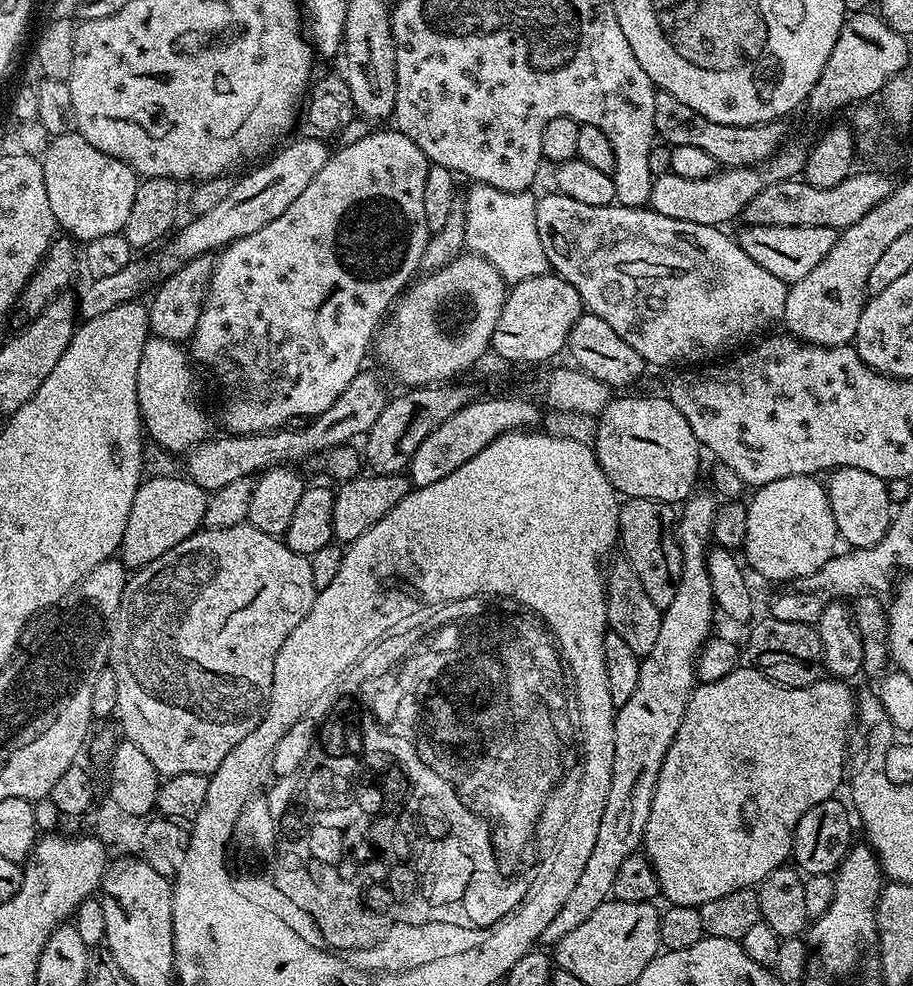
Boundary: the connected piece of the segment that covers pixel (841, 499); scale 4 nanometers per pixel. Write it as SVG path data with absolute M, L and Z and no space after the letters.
M858 466L833 468L828 478L828 501L834 514L837 537L843 543L845 540L848 543L847 547L852 550L872 548L878 542L882 542L894 519L894 501L888 495L886 481L869 474L866 470L858 470Z

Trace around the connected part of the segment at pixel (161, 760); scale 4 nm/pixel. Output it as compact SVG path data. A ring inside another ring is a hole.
M247 522L229 528L201 527L190 538L178 542L174 550L166 550L162 558L154 558L145 568L135 569L128 577L128 585L118 606L116 620L112 624L112 634L108 642L108 659L118 678L118 702L114 713L120 719L123 739L134 742L150 762L154 762L161 777L174 774L212 774L223 765L226 754L234 750L262 722L264 711L270 698L270 686L274 682L274 658L282 650L282 642L290 638L294 626L310 614L310 606L316 600L317 588L310 575L310 559L290 550L290 546L278 536L271 536Z

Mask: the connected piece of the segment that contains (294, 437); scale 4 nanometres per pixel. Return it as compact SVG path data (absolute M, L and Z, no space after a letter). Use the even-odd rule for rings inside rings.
M362 370L359 374L353 378L350 382L350 386L346 386L346 390L342 390L342 394L338 394L338 398L334 402L334 406L330 406L325 410L320 416L311 417L307 421L308 424L305 428L296 428L300 426L285 426L282 428L276 429L274 432L259 432L258 434L250 434L249 436L234 436L231 434L220 434L220 437L215 440L215 438L209 438L207 440L202 441L201 444L195 444L193 448L189 448L186 455L183 457L184 460L184 468L183 471L186 473L187 479L194 481L198 487L203 488L205 492L211 494L217 492L222 486L227 486L228 483L234 482L237 478L246 478L247 476L255 477L257 474L266 471L267 468L275 468L277 466L286 466L291 462L296 462L292 460L300 460L306 456L314 456L318 452L324 452L323 454L329 453L334 448L343 448L345 446L351 445L353 443L352 439L357 436L357 438L363 437L368 433L370 429L374 426L374 422L378 422L378 414L382 414L382 410L384 409L384 405L388 403L390 396L389 393L384 393L384 384L379 380L378 377L375 376L374 373L368 372L369 370Z

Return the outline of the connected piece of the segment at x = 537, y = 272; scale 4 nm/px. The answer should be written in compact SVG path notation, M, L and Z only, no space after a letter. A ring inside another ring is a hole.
M475 183L464 200L466 214L465 247L486 257L510 284L549 273L546 250L538 233L537 197L527 192L506 192L497 187Z

